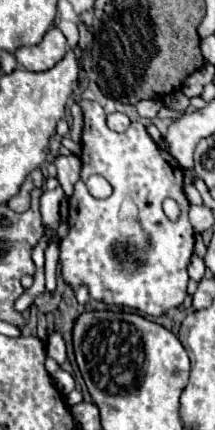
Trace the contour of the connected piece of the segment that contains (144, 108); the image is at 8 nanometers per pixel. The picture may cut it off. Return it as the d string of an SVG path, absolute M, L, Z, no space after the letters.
M142 100L142 102L136 104L136 110L142 118L156 118L160 108L162 108L160 100Z

